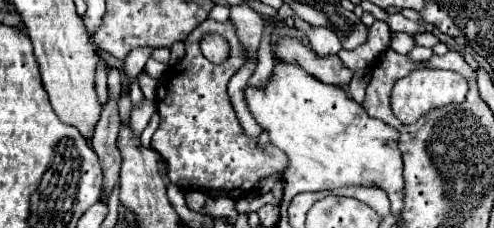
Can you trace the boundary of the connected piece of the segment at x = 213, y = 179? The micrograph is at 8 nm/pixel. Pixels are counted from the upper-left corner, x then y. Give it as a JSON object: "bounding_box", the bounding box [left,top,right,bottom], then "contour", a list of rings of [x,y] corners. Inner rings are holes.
{"bounding_box":[152,19,286,201],"contour":[[[206,19],[188,35],[184,59],[170,65],[164,73],[166,79],[160,77],[158,81],[156,109],[160,125],[152,135],[152,147],[166,161],[170,181],[182,191],[202,191],[210,197],[230,197],[236,201],[254,191],[262,177],[282,173],[286,167],[286,155],[278,153],[274,145],[268,143],[262,151],[256,147],[256,139],[244,135],[232,109],[226,85],[242,63],[244,51],[236,39],[234,25],[230,21],[218,23],[214,19]],[[208,33],[222,35],[230,45],[230,55],[220,65],[210,63],[200,51],[200,41]]]}

